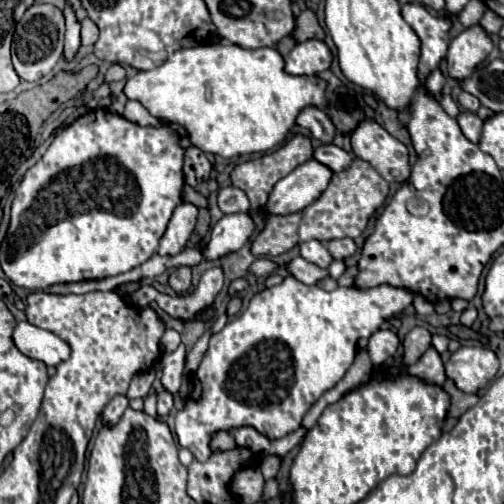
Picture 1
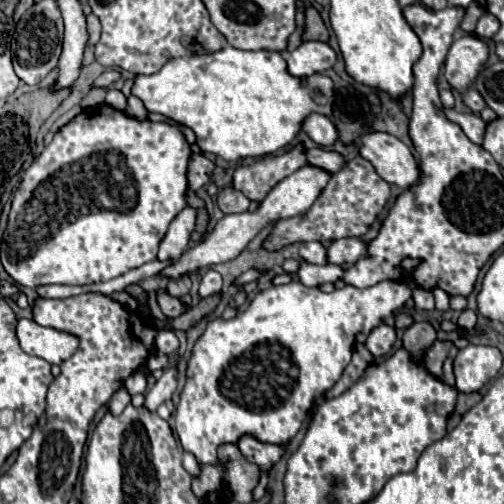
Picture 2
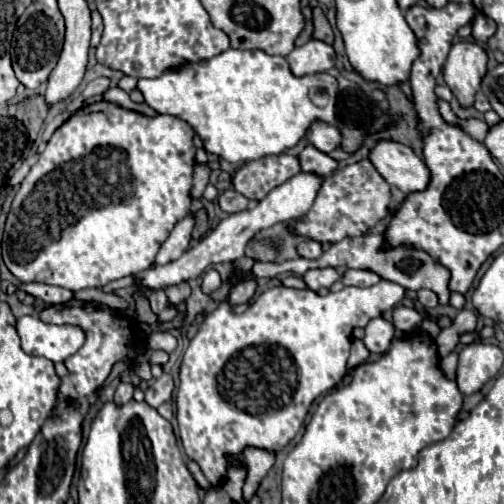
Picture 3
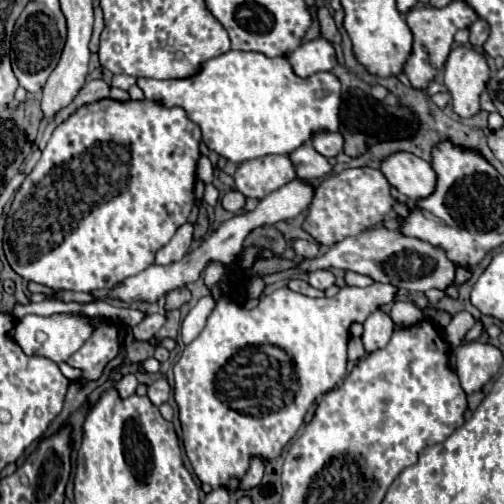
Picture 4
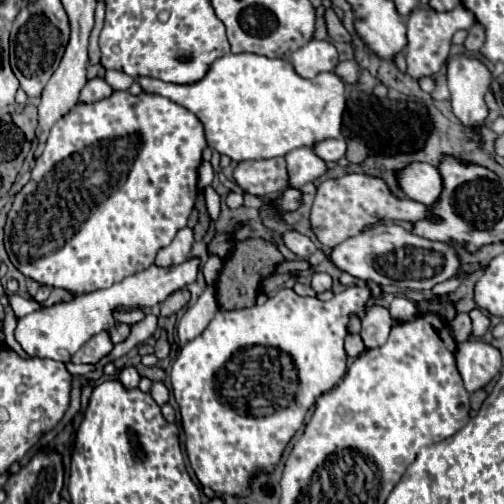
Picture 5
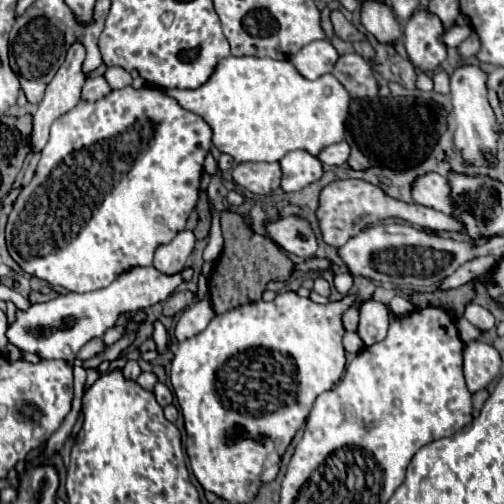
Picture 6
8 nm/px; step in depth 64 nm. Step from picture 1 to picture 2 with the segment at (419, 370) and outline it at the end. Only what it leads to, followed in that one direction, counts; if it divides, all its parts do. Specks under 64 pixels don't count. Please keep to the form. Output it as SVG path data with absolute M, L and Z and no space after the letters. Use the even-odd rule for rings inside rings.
M434 342L424 358L422 358L422 368L426 368L432 376L436 376L438 380L442 380L442 364L446 360L446 354L448 354L448 348L450 348L450 342Z

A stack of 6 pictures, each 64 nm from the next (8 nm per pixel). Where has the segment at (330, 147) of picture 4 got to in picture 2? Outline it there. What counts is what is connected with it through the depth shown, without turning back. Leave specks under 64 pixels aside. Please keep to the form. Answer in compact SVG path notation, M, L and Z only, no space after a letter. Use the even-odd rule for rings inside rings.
M312 112L304 122L302 122L302 130L320 146L324 148L330 148L336 138L338 138L338 132L336 132L336 126L330 122L330 118L326 118L324 114L316 114Z

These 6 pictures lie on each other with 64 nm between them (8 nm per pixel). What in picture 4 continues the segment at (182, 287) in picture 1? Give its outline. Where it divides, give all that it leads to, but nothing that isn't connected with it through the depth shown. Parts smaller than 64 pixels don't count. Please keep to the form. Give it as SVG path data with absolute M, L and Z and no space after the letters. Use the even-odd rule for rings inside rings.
M184 286L184 288L176 288L172 292L166 294L166 310L172 310L172 308L180 308L182 304L186 304L190 300L190 290Z

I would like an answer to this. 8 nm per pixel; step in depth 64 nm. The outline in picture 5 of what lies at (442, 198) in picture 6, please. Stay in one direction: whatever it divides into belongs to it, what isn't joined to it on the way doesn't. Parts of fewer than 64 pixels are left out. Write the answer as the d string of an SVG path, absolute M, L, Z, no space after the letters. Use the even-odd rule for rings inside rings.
M410 162L408 166L396 170L396 180L400 190L416 202L422 202L426 206L436 202L436 196L440 196L442 180L434 166L426 162Z

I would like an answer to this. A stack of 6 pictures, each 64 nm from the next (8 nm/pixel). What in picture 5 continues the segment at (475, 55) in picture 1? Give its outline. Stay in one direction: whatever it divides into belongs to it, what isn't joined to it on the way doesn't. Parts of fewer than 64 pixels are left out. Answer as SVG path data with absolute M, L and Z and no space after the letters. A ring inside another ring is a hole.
M456 54L448 60L446 82L452 94L452 110L462 124L472 126L486 118L484 94L488 92L490 80L492 74L484 62L470 54Z

